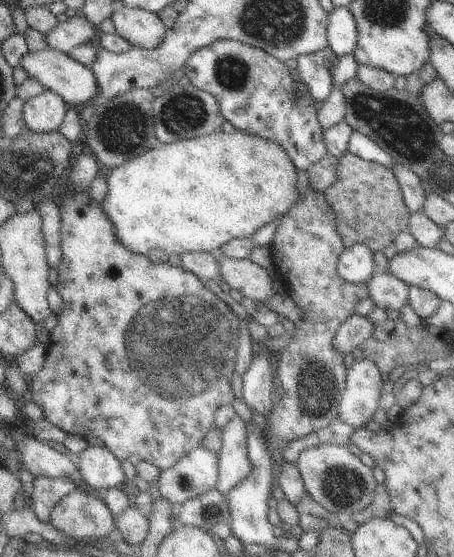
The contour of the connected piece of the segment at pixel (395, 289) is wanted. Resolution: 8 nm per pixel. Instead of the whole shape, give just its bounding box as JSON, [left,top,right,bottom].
[367,270,409,311]

